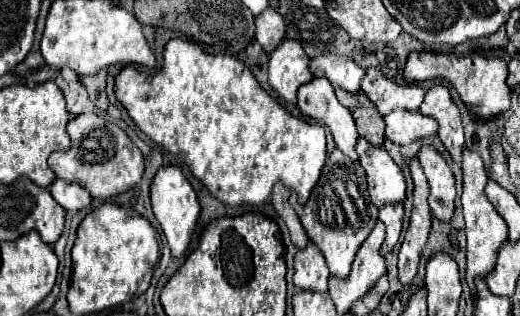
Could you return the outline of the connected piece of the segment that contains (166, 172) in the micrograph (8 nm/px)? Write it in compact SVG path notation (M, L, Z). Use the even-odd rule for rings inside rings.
M163 165L157 169L153 183L149 187L149 199L151 199L153 215L159 221L159 225L163 227L163 233L171 247L171 255L181 257L189 247L191 233L193 233L197 217L199 217L199 203L197 203L197 195L193 191L191 183L187 181L187 177L183 175L179 165Z

